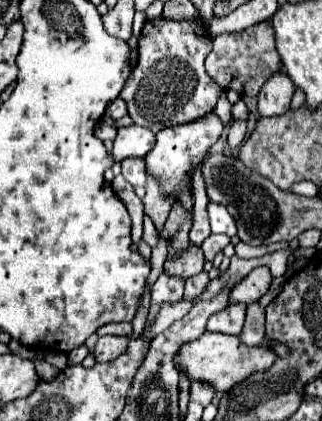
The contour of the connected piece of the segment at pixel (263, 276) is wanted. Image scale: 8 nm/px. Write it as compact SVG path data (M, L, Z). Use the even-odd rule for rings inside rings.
M260 266L252 270L244 280L240 280L240 286L234 286L228 296L228 304L252 304L258 302L270 288L272 274L266 266Z

